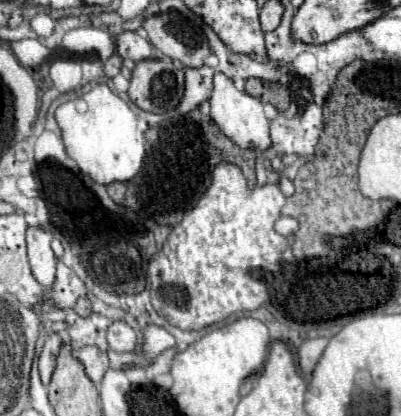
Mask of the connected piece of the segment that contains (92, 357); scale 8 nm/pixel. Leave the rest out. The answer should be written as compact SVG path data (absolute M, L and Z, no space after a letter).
M86 346L86 348L82 348L82 350L76 352L76 358L84 366L86 376L94 384L100 384L102 378L104 378L104 372L108 370L108 356L106 356L106 352L98 350L96 346Z

